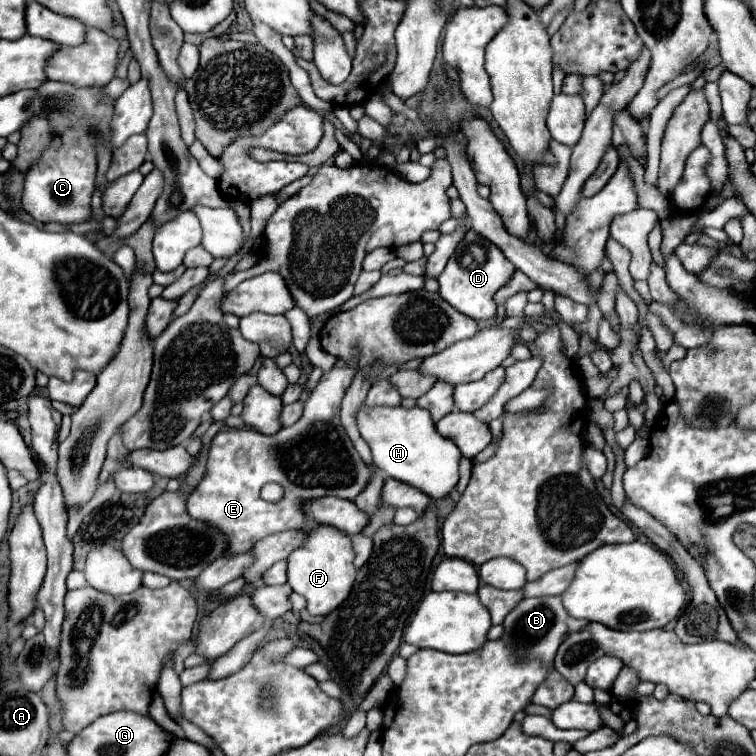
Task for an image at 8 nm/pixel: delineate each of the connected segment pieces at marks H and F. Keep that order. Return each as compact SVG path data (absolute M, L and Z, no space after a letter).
M362 407L358 413L358 429L362 439L370 445L372 461L388 477L408 483L432 501L444 499L458 485L460 479L460 449L444 439L430 419L428 411L420 407Z
M316 525L306 531L300 547L288 555L288 585L308 601L308 611L312 615L328 615L334 611L350 593L356 579L354 551L350 535L342 533L330 525Z

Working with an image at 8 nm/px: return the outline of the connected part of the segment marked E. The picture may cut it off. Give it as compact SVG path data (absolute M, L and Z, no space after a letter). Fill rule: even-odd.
M356 361L324 373L316 389L304 403L302 417L292 425L280 429L276 435L264 435L256 429L220 429L212 437L206 477L196 491L186 499L186 511L192 519L202 521L224 533L228 547L224 555L246 553L256 541L290 529L302 529L306 515L304 507L318 497L334 495L354 501L366 487L370 471L356 455L340 423L340 401L356 375ZM276 481L284 487L284 499L268 503L260 497L262 485Z

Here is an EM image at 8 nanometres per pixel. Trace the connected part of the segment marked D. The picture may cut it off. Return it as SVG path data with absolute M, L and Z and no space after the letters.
M468 231L456 247L454 257L448 261L446 269L438 277L438 293L462 315L474 321L488 321L496 315L496 303L492 301L492 297L512 277L512 273L512 263L508 263L504 253L498 247L494 247L494 243L488 243L488 239L484 239L476 231Z

